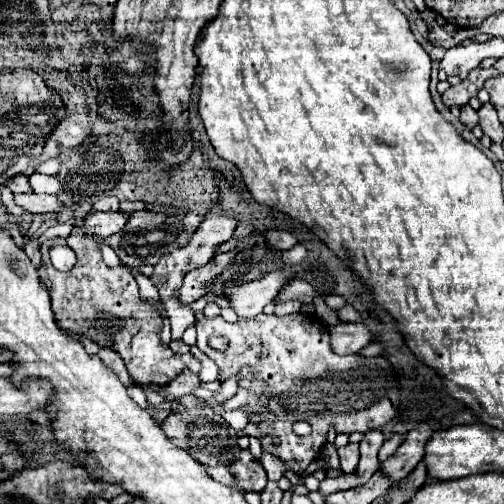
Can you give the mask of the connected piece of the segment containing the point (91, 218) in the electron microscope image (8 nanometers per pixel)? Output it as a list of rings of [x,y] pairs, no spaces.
[[[92,212],[86,216],[86,226],[90,226],[92,232],[98,234],[100,238],[108,238],[120,232],[120,228],[124,228],[128,216],[130,214],[126,212]]]

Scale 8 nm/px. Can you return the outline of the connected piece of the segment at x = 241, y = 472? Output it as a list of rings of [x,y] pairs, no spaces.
[[[240,450],[236,454],[234,464],[230,466],[230,472],[240,480],[240,488],[244,490],[264,490],[268,478],[266,478],[266,470],[262,468],[262,464],[250,454],[250,450]]]

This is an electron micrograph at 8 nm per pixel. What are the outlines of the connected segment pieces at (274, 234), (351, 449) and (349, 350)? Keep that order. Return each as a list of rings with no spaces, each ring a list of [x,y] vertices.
[[[270,230],[266,232],[266,238],[264,242],[272,248],[278,248],[278,250],[290,250],[292,246],[296,246],[296,236],[292,232],[286,232],[286,230]]]
[[[346,444],[342,448],[338,448],[338,456],[340,456],[340,466],[342,466],[342,472],[354,472],[356,466],[358,466],[358,446],[356,444]]]
[[[364,322],[338,324],[330,328],[332,350],[338,354],[354,354],[372,342],[372,334]]]

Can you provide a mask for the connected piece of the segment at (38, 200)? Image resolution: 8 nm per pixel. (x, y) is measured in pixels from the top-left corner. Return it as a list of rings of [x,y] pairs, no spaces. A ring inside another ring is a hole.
[[[16,194],[14,202],[18,206],[22,206],[28,212],[58,212],[60,210],[60,200],[56,196],[48,196],[48,194]]]

